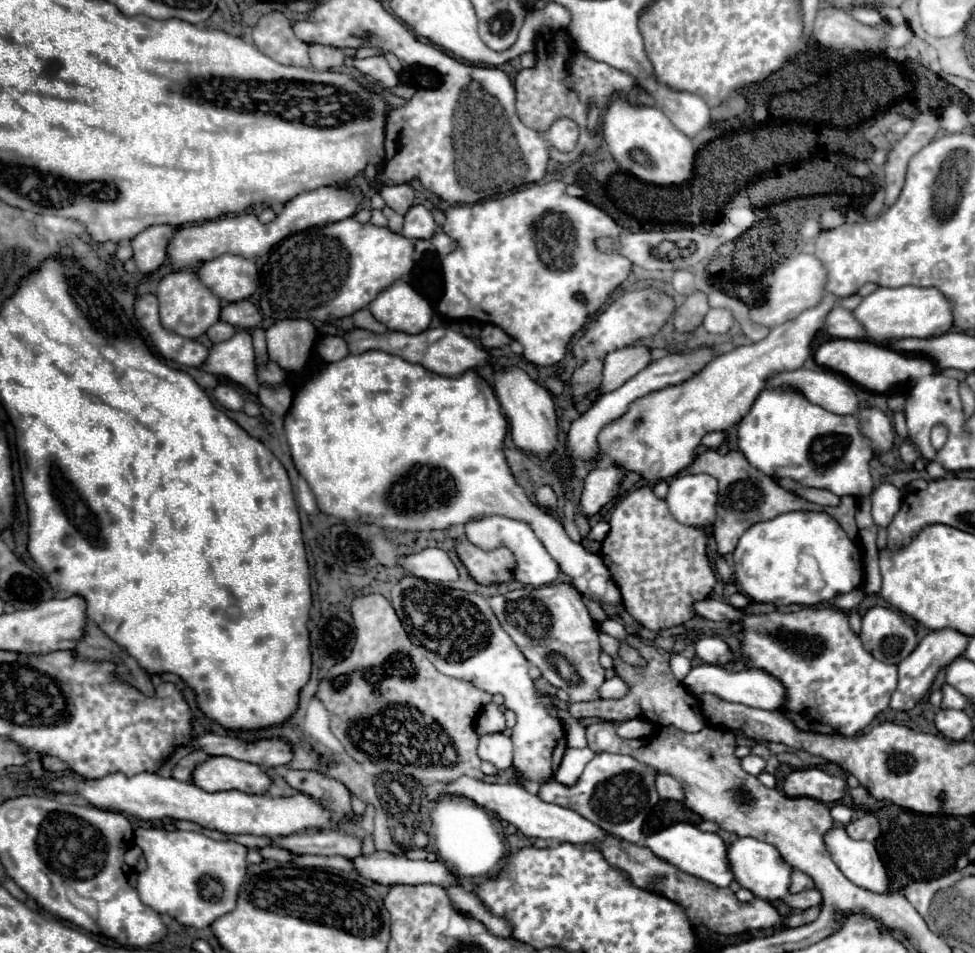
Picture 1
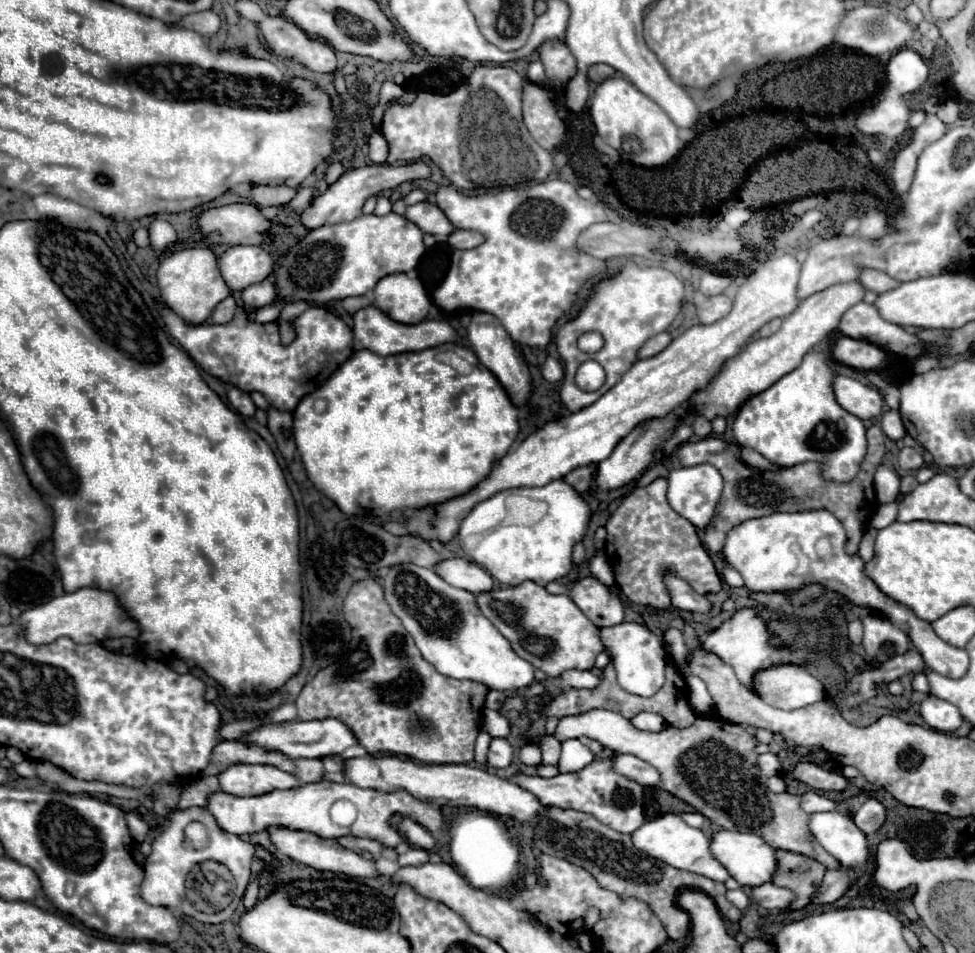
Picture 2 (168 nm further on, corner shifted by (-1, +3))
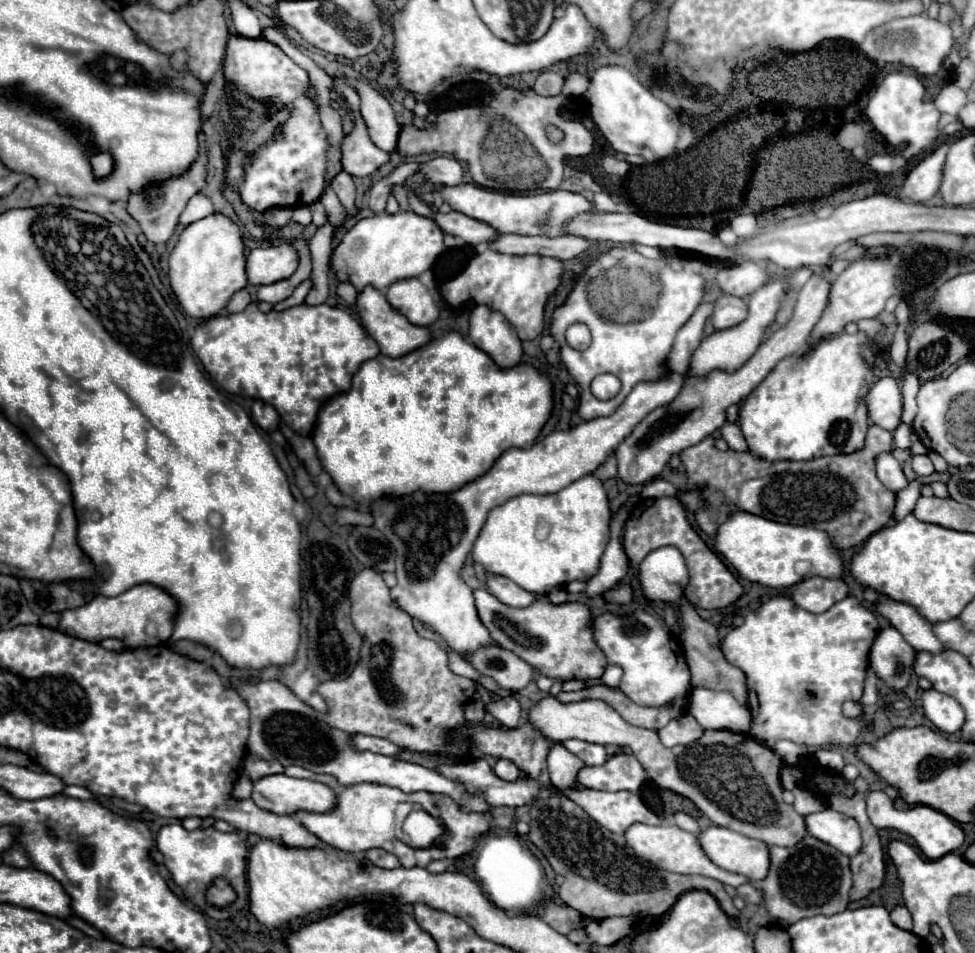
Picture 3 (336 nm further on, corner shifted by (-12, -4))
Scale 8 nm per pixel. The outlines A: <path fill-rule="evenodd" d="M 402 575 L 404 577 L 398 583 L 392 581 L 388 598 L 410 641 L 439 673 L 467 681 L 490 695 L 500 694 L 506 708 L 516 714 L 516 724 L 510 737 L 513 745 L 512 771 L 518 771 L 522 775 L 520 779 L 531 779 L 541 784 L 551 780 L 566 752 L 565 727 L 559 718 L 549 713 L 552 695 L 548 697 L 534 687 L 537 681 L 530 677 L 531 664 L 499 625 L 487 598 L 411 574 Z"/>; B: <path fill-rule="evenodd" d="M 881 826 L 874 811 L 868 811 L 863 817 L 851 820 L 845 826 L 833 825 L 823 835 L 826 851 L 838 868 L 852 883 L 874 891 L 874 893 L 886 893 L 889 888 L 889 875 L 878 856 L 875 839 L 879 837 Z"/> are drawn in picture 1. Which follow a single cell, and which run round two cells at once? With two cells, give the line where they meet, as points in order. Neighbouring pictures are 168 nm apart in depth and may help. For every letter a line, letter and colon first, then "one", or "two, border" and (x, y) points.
A: one
B: two, border (845, 826), (845, 830), (853, 838), (874, 842)

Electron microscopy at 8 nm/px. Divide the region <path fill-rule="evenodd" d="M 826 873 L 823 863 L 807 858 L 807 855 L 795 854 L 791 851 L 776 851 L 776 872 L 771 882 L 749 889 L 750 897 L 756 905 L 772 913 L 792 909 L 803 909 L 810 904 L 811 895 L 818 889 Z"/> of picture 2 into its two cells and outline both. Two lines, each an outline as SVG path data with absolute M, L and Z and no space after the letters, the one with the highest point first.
M777 850L776 872L771 882L795 894L796 900L789 910L803 909L810 904L811 895L820 886L825 873L823 863L807 858L807 855Z
M767 882L761 886L754 886L749 889L750 897L756 905L765 908L772 913L789 910L792 902L796 900L795 894L789 889Z

